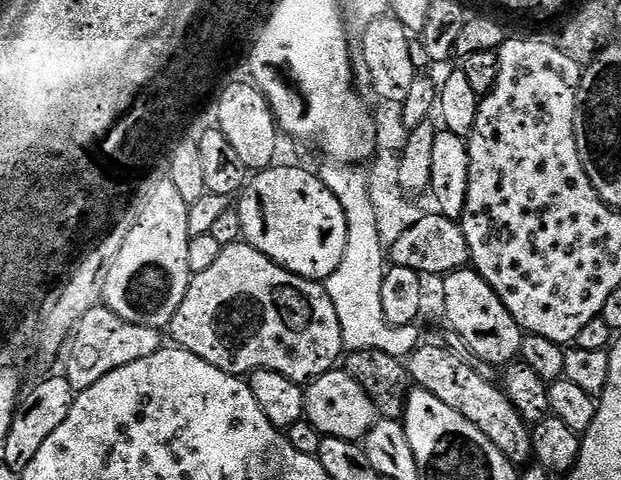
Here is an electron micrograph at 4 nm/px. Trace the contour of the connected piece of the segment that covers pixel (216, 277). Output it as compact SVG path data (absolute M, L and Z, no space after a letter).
M246 242L223 245L218 258L214 258L206 270L191 277L182 302L176 308L171 332L179 347L232 376L243 377L261 368L280 373L299 384L331 371L335 367L335 358L344 348L341 327L325 287L319 281L302 279L278 266Z

